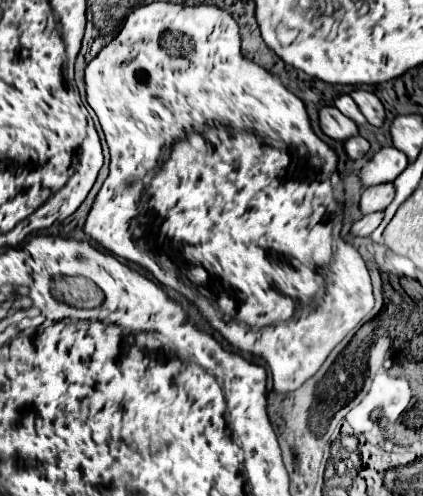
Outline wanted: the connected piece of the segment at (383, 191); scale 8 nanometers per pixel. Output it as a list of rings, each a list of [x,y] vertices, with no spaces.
[[[384,182],[384,186],[370,186],[364,190],[360,200],[362,214],[384,210],[394,200],[394,182]]]

